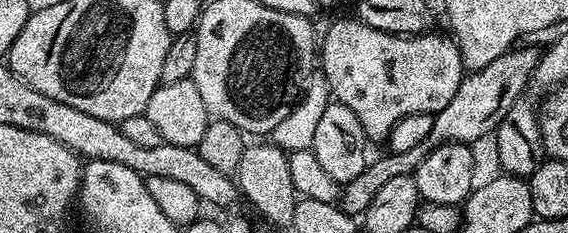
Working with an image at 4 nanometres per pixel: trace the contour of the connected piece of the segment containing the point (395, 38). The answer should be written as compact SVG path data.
M354 17L339 19L324 35L322 32L322 82L334 102L349 105L349 109L353 109L353 114L356 115L368 140L386 140L387 134L393 129L393 125L397 125L397 121L401 121L401 117L409 117L413 113L435 115L436 112L445 109L445 105L453 99L465 76L463 53L454 38L446 34L435 34L394 35L381 29L373 29Z

